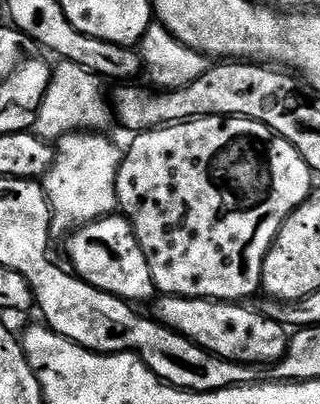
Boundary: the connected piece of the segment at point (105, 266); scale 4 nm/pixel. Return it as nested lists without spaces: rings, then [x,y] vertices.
[[[113,213],[86,223],[83,227],[75,228],[67,239],[71,270],[90,285],[129,301],[151,300],[157,294],[150,277],[150,265],[146,265],[146,257],[138,245],[132,224],[123,214]]]

